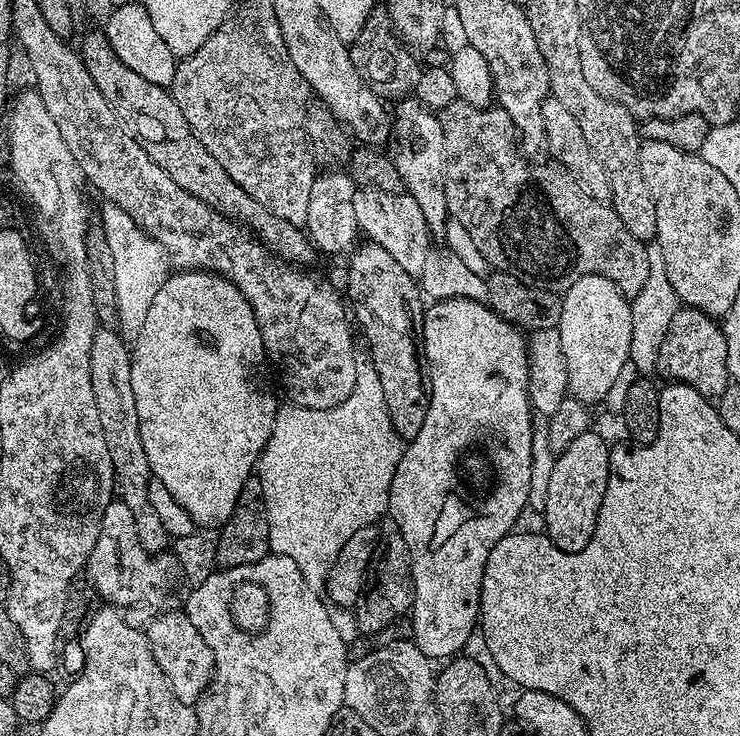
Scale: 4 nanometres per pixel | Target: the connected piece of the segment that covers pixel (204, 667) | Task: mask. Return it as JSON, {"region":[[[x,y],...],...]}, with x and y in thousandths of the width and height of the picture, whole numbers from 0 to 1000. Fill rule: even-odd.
{"region":[[[232,830],[216,834],[216,838],[197,853],[200,875],[205,879],[208,899],[219,905],[219,916],[224,916],[241,954],[264,958],[265,952],[280,940],[281,929],[286,925],[289,889],[284,878],[278,878],[278,867],[273,867],[273,861],[268,861],[268,856],[262,852],[262,845],[257,845],[253,830]]]}

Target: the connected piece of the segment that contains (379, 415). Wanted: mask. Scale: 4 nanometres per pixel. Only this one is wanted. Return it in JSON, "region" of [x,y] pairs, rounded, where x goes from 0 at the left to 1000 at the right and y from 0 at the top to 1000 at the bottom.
{"region":[[[497,486],[482,488],[478,530],[473,530],[468,546],[441,557],[388,553],[374,558],[370,584],[365,584],[365,595],[349,626],[357,697],[362,700],[362,742],[372,754],[393,758],[397,769],[408,774],[408,785],[414,785],[416,795],[432,802],[439,798],[447,766],[472,735],[473,726],[484,726],[484,720],[507,713],[507,707],[520,705],[527,655],[532,655],[543,599],[527,573],[511,503],[505,503]]]}

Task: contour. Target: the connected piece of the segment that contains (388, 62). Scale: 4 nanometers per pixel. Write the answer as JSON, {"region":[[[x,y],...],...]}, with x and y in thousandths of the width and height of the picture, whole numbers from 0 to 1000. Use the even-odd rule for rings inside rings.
{"region":[[[511,8],[500,14],[489,41],[470,60],[478,90],[488,106],[512,128],[520,139],[550,136],[561,126],[565,106],[570,106],[573,92],[566,87],[564,72],[558,71],[535,46],[523,10]]]}

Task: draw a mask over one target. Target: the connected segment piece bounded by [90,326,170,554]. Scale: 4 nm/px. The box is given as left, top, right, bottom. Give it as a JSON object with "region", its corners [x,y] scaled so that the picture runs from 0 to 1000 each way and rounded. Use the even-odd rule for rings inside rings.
{"region":[[[131,444],[127,470],[122,470],[122,519],[127,524],[127,546],[132,552],[132,573],[138,573],[138,590],[143,595],[143,611],[149,611],[149,628],[154,633],[159,677],[176,688],[181,698],[181,716],[186,720],[186,736],[207,753],[228,749],[230,730],[224,715],[214,709],[214,698],[203,682],[200,656],[208,651],[205,635],[192,611],[192,584],[186,579],[186,546],[181,546],[181,529],[176,520],[178,480],[174,469],[155,444]]]}

